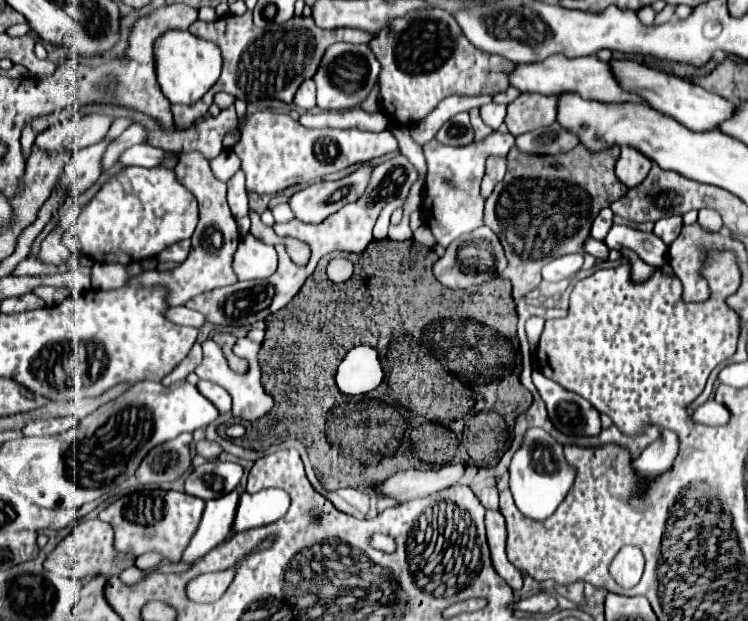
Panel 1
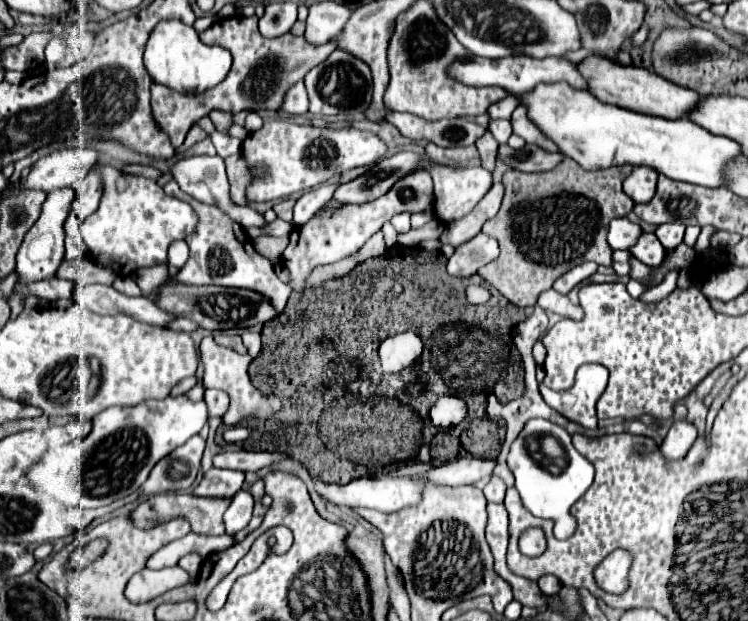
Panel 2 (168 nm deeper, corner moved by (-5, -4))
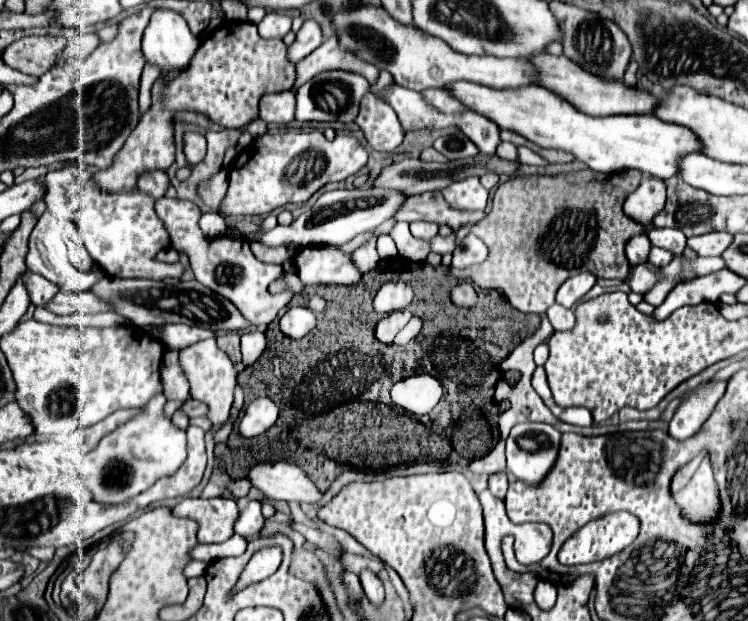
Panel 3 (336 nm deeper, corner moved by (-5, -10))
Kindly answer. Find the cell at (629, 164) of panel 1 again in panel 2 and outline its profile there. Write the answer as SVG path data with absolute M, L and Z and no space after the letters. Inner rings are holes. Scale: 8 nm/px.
M635 166L633 172L625 178L623 190L627 196L631 196L637 204L649 202L655 194L655 184L657 184L657 172L645 166Z

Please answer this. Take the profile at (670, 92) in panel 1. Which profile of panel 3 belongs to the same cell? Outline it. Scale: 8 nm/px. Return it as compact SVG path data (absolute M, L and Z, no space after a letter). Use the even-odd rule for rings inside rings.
M543 52L543 56L531 56L531 64L543 72L543 84L547 90L555 92L557 96L563 96L569 104L579 108L579 112L589 114L589 116L611 116L611 114L651 114L653 108L657 106L659 98L651 96L649 92L637 90L637 88L627 88L623 82L617 80L605 80L599 76L593 76L573 64L565 56L551 56Z

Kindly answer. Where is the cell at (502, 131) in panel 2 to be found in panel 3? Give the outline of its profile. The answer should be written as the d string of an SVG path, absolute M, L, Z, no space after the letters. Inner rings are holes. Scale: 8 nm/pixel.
M501 142L497 146L497 156L503 160L511 160L511 162L517 162L517 158L519 158L515 144L509 144L509 142Z

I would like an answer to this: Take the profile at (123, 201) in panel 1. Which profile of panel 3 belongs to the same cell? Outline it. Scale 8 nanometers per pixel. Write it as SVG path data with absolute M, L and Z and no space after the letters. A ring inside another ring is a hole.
M81 166L79 172L79 182L83 182L81 188L81 208L79 208L79 218L77 218L77 228L79 234L91 254L91 258L95 260L95 264L99 264L107 274L117 276L117 278L151 278L151 280L165 280L165 278L181 278L185 268L181 262L177 264L163 264L155 260L155 254L163 248L169 246L169 234L163 226L163 222L159 220L159 216L155 214L155 198L143 194L141 190L133 190L131 194L105 194L101 190L95 188L95 184L91 182L91 172L85 170Z

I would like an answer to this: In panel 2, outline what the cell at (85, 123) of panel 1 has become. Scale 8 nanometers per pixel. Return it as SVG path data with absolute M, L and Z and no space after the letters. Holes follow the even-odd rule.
M77 144L75 148L55 150L39 158L33 164L29 176L21 180L21 184L25 188L37 188L45 192L71 186L77 180L83 180L95 162L97 152L83 144Z

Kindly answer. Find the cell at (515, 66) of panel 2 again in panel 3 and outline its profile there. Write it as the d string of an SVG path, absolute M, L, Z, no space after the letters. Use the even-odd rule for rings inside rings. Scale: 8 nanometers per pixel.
M365 4L365 6L359 6L355 10L335 12L333 14L333 34L337 36L339 46L343 50L355 52L355 56L359 56L359 60L371 62L379 70L387 70L399 86L405 86L405 88L411 88L411 90L441 88L441 86L445 86L449 82L455 82L455 80L469 80L469 82L477 82L477 84L491 86L491 88L517 88L521 84L533 84L533 80L537 78L533 66L527 60L495 58L495 56L467 56L467 54L455 52L443 40L439 40L435 36L429 36L429 34L421 32L415 26L405 28L405 24L399 24L397 20L393 20L381 6L375 8L371 4Z

